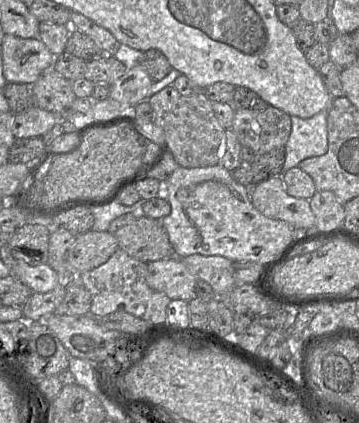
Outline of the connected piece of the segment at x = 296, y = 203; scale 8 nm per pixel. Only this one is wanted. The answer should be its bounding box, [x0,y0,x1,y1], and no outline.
[248,176,316,229]

